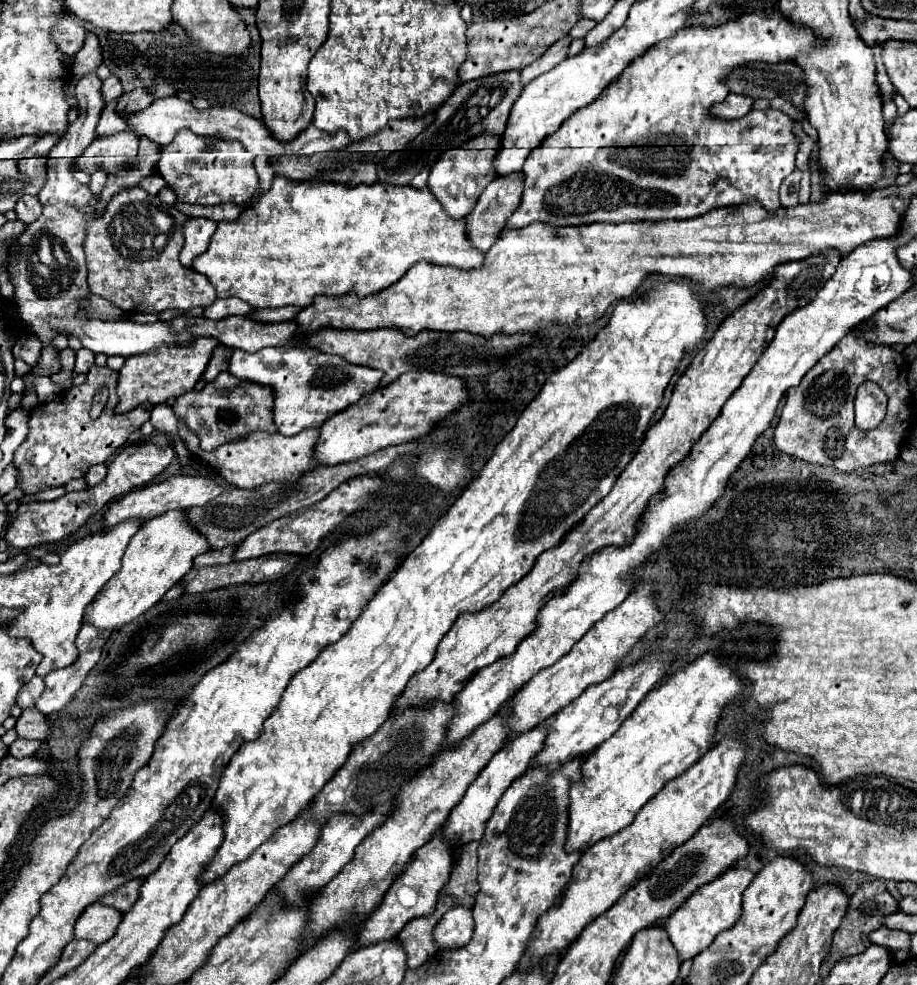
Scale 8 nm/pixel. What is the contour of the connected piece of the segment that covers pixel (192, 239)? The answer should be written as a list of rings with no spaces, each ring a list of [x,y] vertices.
[[[189,218],[185,222],[185,246],[179,256],[183,266],[191,268],[191,262],[207,250],[215,230],[217,230],[217,222],[207,218]]]

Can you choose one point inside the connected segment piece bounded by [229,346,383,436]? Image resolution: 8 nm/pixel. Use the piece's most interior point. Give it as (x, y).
(310, 386)

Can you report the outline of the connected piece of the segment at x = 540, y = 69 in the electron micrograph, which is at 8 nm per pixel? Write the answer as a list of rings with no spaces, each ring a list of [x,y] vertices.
[[[569,36],[561,38],[559,42],[555,42],[541,58],[537,58],[531,66],[523,68],[523,72],[521,72],[521,82],[523,82],[523,84],[529,84],[533,78],[537,78],[537,76],[549,72],[549,70],[555,68],[559,62],[563,62],[563,60],[567,58],[567,54],[569,54],[569,44],[571,44],[571,38],[569,38]]]

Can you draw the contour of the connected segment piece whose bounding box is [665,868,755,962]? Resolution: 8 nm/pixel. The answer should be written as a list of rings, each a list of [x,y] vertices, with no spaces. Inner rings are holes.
[[[729,868],[727,872],[723,872],[719,878],[715,878],[713,882],[709,882],[707,886],[701,886],[695,894],[691,894],[691,898],[687,898],[683,902],[683,906],[679,906],[679,910],[675,910],[667,924],[665,924],[665,932],[669,934],[669,940],[673,942],[679,960],[685,962],[689,958],[695,958],[699,952],[703,952],[719,932],[731,928],[739,916],[741,916],[741,896],[745,892],[745,888],[749,886],[749,882],[753,880],[753,872],[747,868]]]

